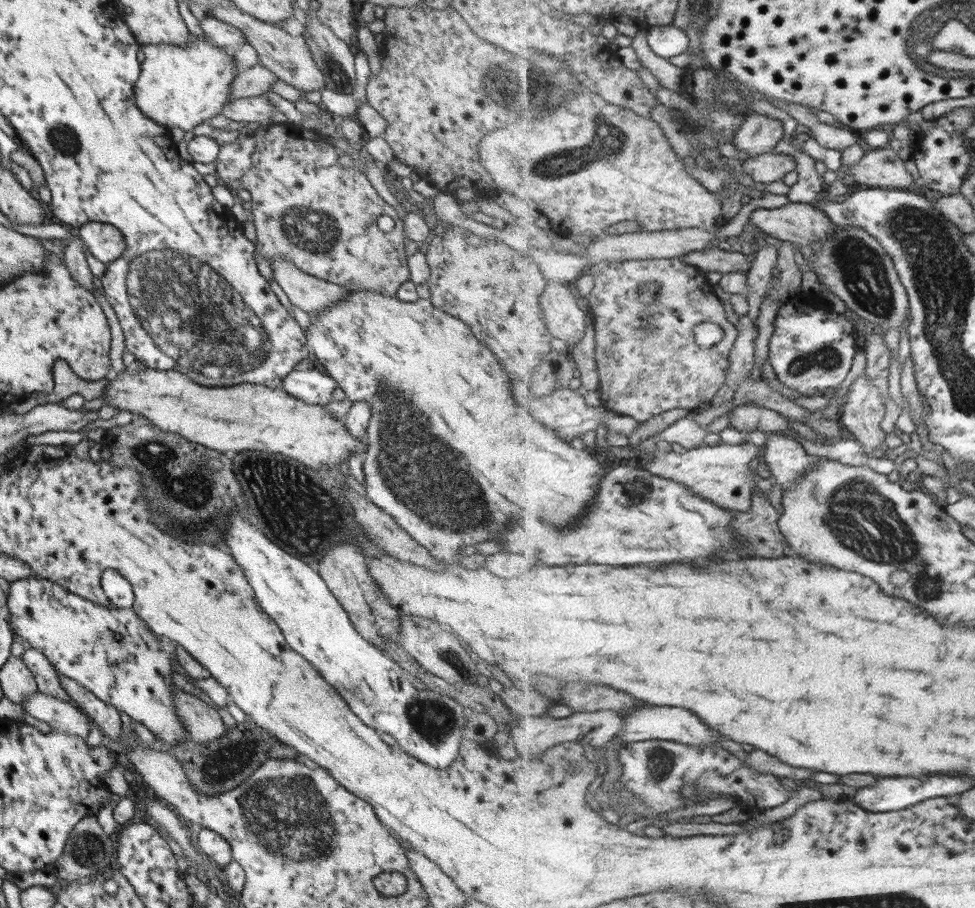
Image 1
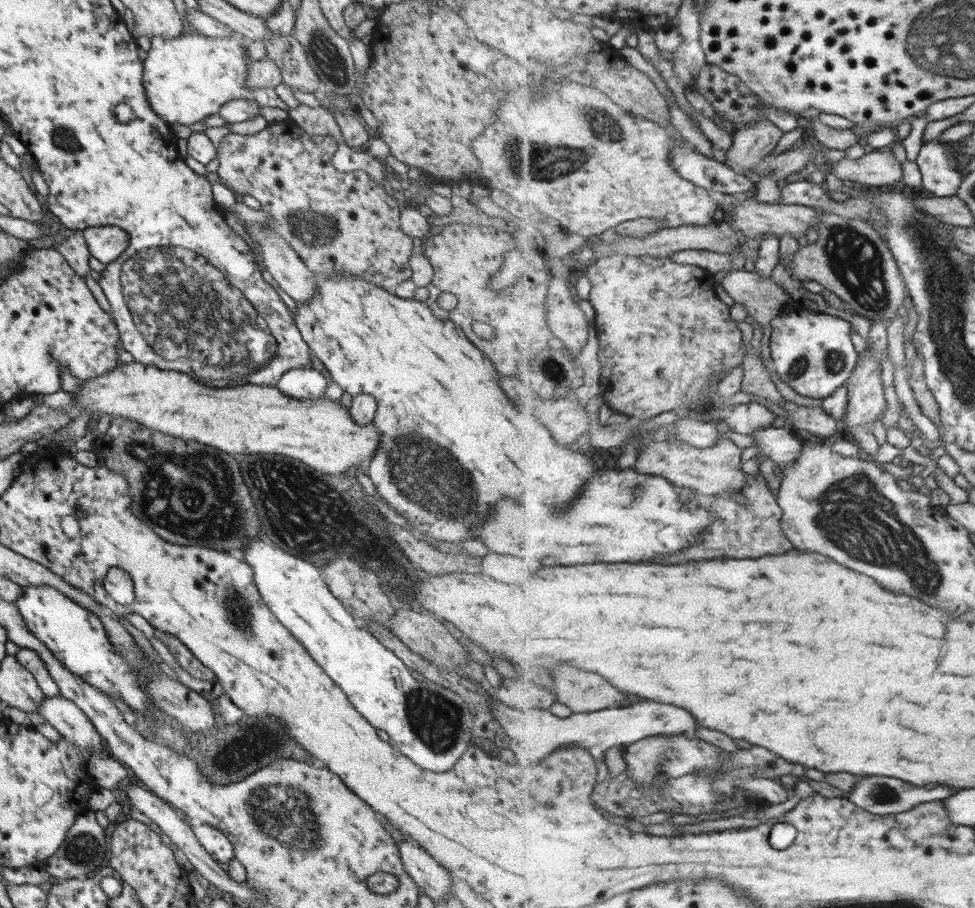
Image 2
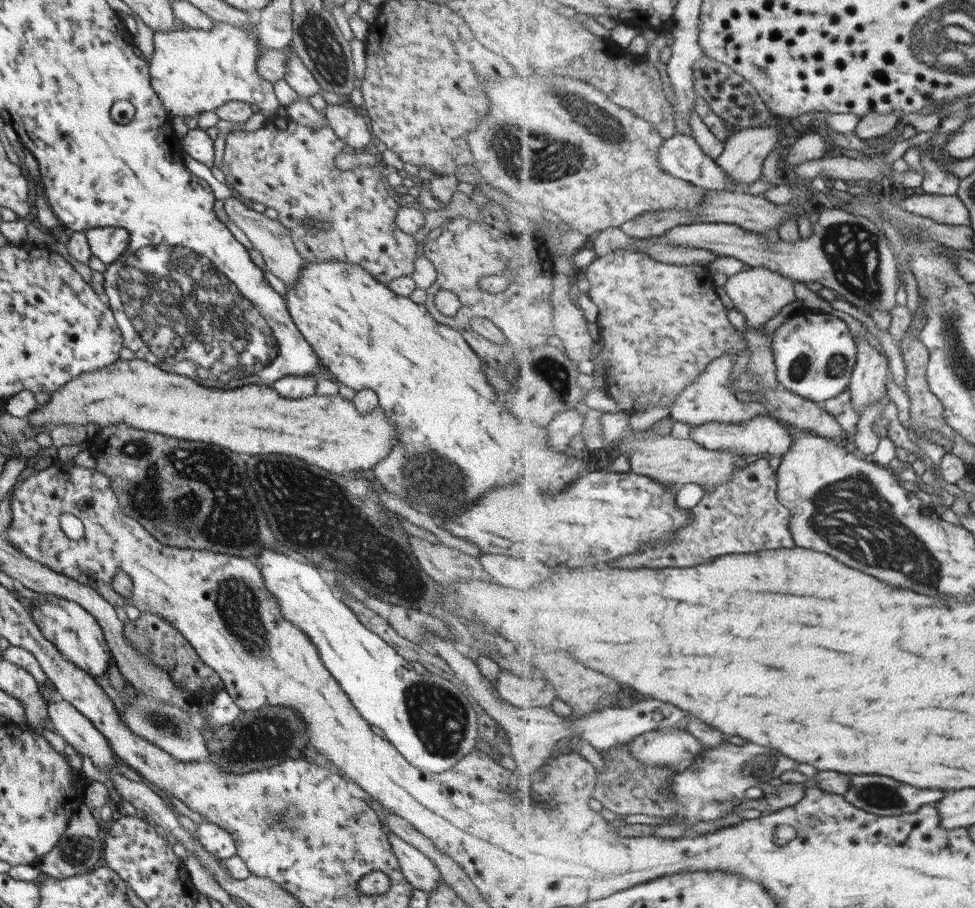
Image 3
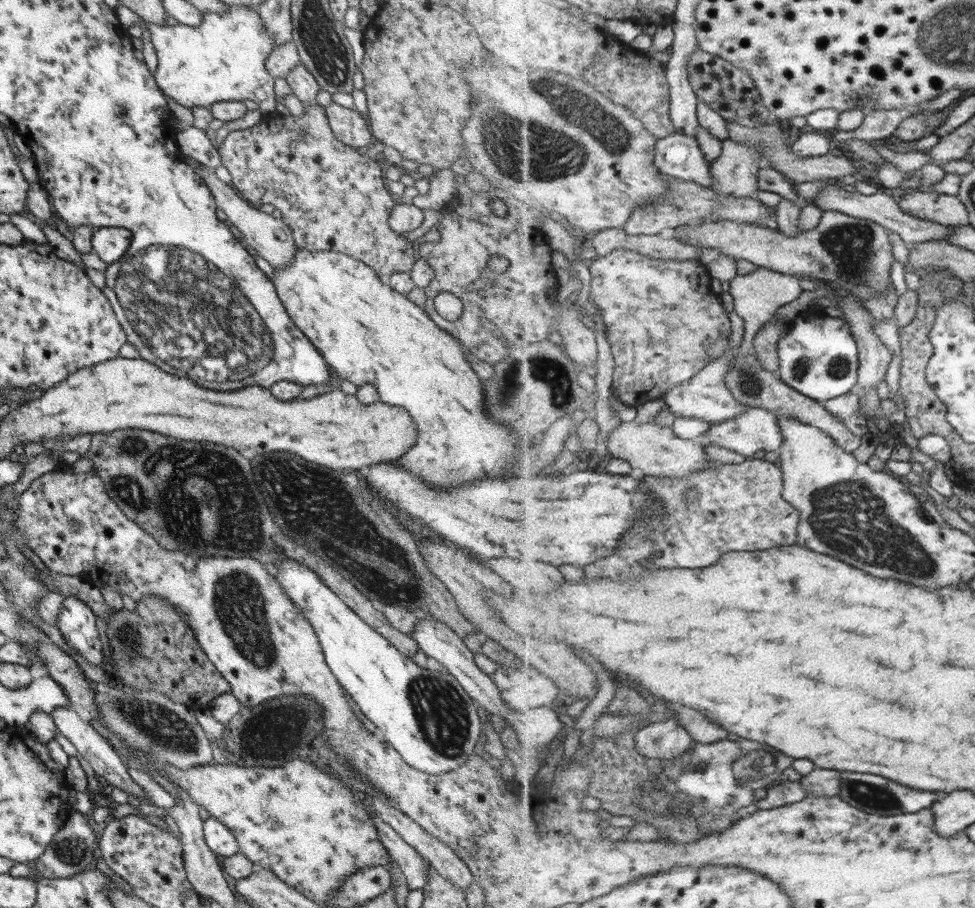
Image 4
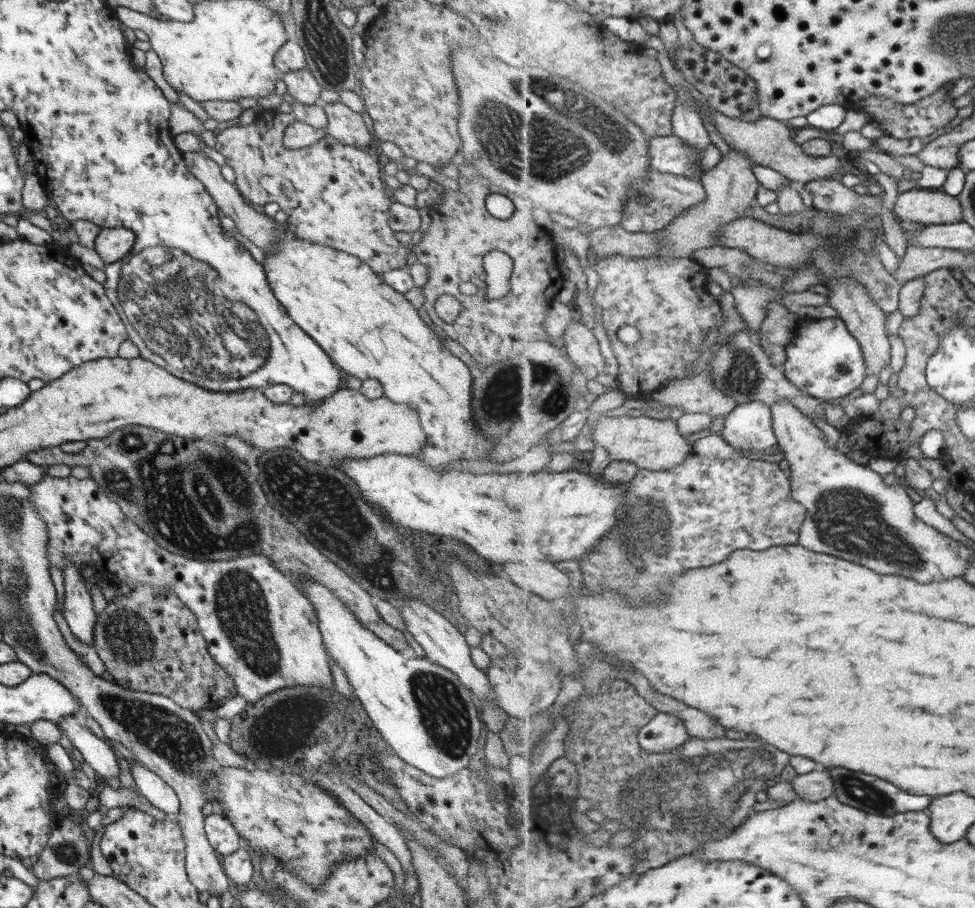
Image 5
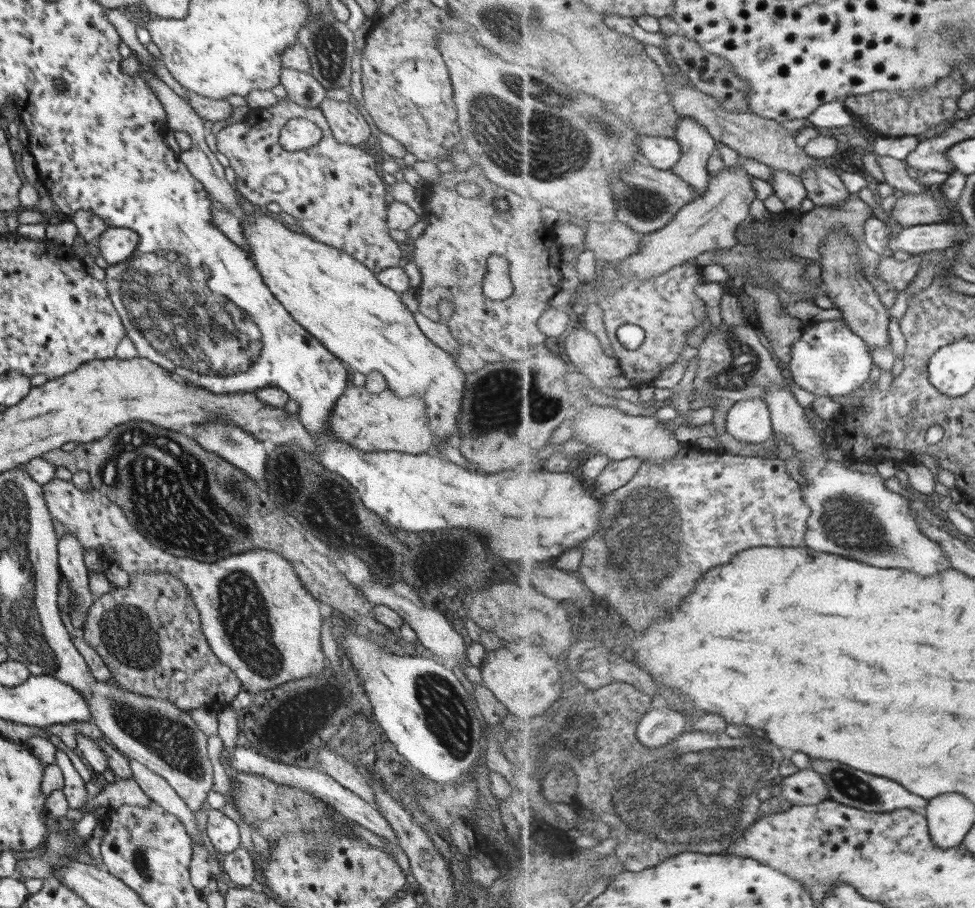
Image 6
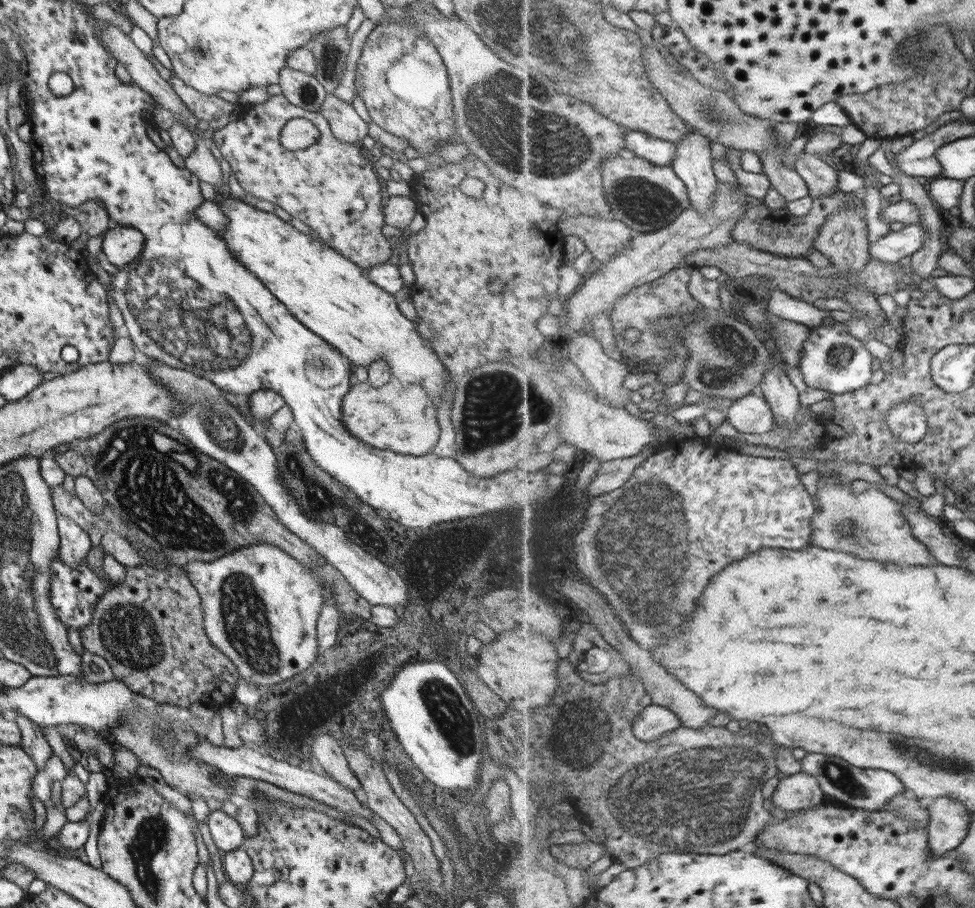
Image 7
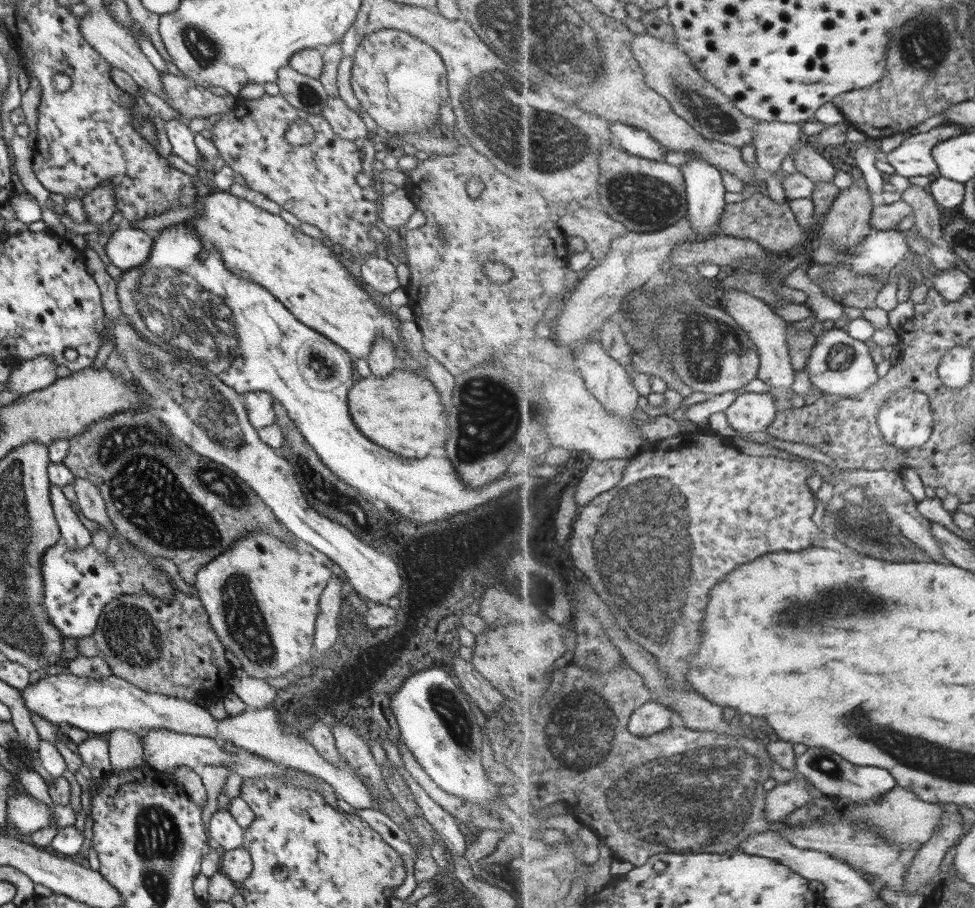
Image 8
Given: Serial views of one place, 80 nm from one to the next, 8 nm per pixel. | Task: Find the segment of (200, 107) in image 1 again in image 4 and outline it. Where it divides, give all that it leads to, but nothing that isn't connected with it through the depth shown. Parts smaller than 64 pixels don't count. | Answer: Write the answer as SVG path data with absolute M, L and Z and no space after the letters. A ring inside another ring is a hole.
M226 5L224 12L201 12L200 23L195 26L187 26L176 22L165 24L151 24L146 22L150 41L155 50L157 66L152 74L154 81L164 96L169 96L177 104L191 109L195 107L208 108L210 104L255 100L255 90L265 90L265 94L273 94L274 78L266 71L264 60L277 46L272 36L264 29L259 15L251 6Z

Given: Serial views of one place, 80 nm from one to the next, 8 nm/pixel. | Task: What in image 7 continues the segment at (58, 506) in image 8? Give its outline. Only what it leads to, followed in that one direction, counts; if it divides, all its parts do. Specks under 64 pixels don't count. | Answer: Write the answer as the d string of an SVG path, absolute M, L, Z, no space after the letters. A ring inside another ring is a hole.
M62 514L56 515L56 525L59 539L58 558L65 566L76 568L91 548L89 537L82 528Z

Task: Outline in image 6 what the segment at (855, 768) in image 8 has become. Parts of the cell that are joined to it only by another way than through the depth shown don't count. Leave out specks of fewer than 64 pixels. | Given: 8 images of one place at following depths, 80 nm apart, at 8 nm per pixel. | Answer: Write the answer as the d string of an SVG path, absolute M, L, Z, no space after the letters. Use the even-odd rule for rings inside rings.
M819 758L809 759L810 768L819 772L829 788L830 798L835 799L841 804L860 808L861 810L874 813L893 812L897 809L912 809L919 808L925 810L928 806L928 800L913 794L899 784L895 780L889 780L889 778L883 776L875 776L875 774L867 774L867 772L861 772L861 770L855 770L847 764L841 764L841 762L825 762L825 760L819 760Z

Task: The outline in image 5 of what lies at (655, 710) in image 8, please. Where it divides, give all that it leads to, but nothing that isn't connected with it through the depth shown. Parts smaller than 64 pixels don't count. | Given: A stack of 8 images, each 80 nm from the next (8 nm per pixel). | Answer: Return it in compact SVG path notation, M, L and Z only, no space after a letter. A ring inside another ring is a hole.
M658 713L638 735L647 752L672 752L690 739L685 721L664 713Z

